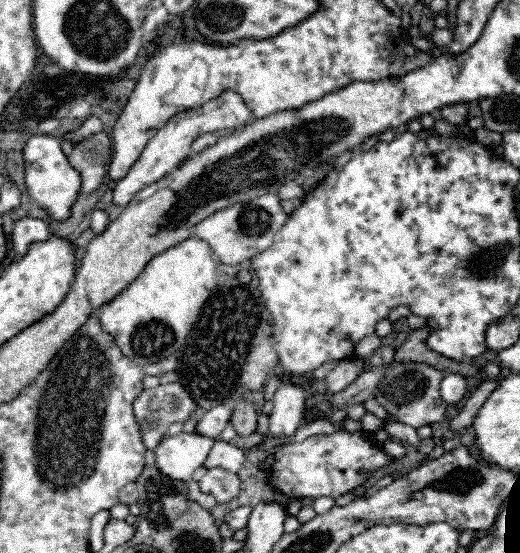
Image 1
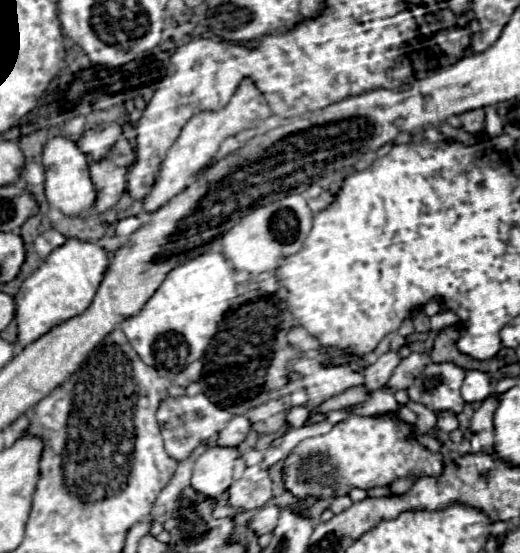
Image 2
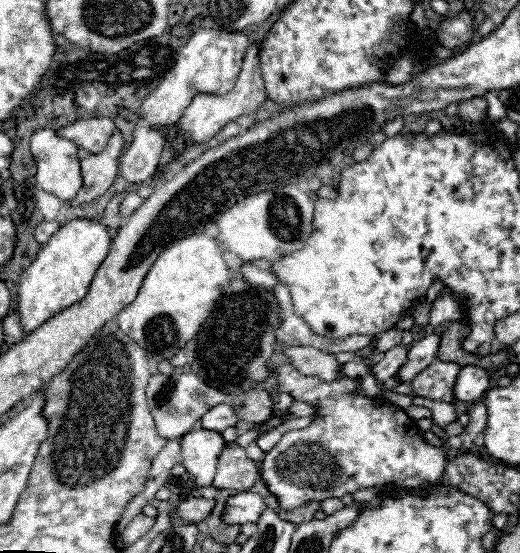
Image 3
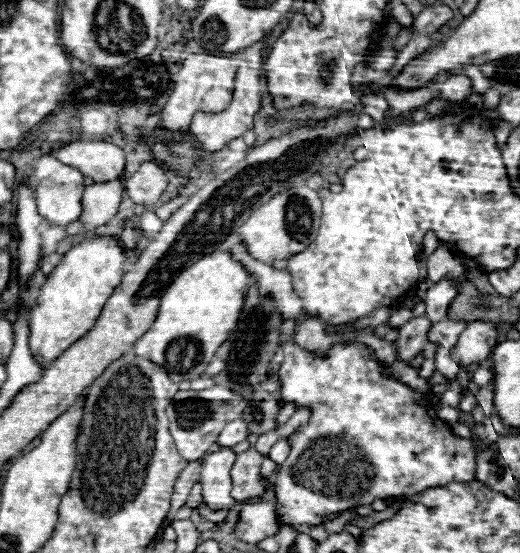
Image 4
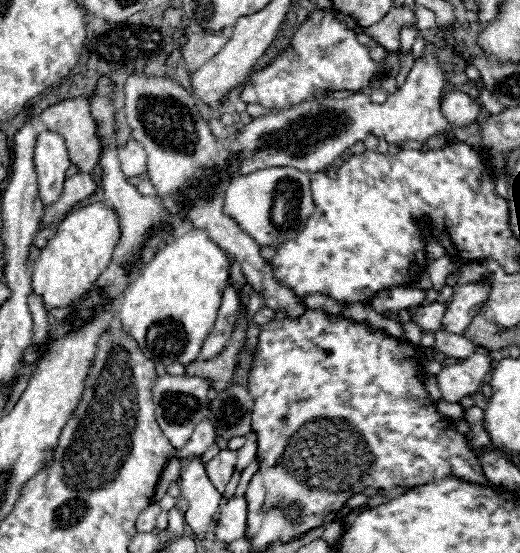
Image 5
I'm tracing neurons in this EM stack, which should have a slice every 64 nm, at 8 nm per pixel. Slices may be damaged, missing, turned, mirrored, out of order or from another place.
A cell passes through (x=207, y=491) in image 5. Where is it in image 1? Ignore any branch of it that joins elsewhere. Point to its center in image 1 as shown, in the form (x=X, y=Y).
(x=180, y=456)

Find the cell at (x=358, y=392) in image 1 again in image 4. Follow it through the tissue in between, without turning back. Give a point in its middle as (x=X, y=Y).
(x=437, y=299)

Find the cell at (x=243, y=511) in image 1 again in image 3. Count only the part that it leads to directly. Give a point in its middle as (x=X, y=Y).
(x=246, y=507)

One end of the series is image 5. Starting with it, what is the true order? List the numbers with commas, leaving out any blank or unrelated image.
5, 4, 3, 2, 1

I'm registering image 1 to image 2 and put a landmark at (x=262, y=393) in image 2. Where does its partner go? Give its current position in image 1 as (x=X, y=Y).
(x=233, y=388)

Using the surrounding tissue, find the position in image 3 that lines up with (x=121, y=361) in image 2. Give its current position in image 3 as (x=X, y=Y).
(x=116, y=347)

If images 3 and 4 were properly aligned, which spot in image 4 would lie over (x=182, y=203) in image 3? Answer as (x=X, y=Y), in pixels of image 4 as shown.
(x=199, y=224)

